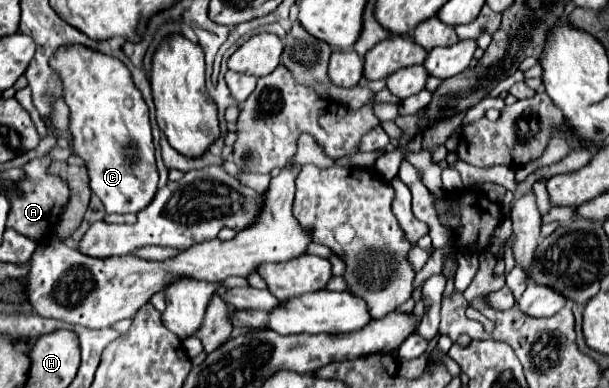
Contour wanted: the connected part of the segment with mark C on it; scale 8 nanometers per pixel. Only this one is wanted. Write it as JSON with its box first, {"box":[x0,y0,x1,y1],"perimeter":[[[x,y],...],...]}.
{"box":[51,47,157,213],"perimeter":[[[67,47],[59,49],[55,57],[51,57],[51,67],[63,79],[65,103],[71,109],[71,133],[73,133],[73,149],[87,163],[91,191],[103,201],[107,213],[139,213],[145,209],[155,193],[157,193],[157,167],[155,167],[155,147],[151,137],[149,109],[139,93],[139,89],[131,81],[129,69],[115,57],[107,57],[103,53],[95,53],[91,49]]]}

